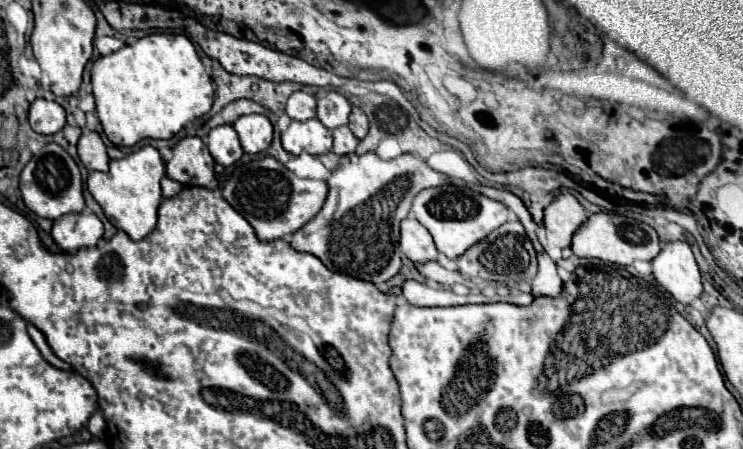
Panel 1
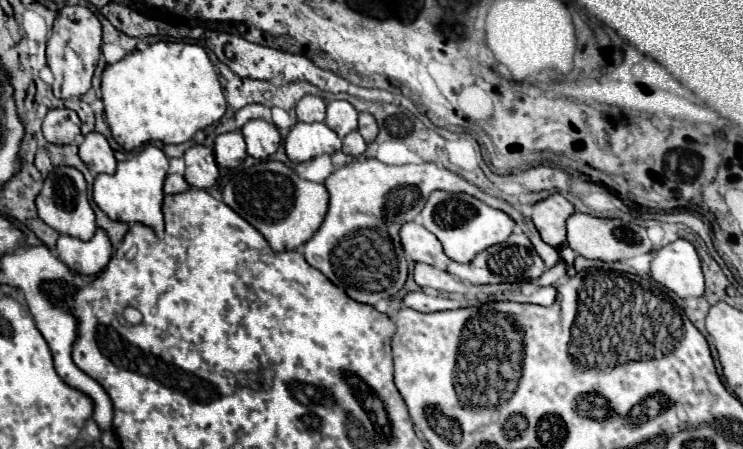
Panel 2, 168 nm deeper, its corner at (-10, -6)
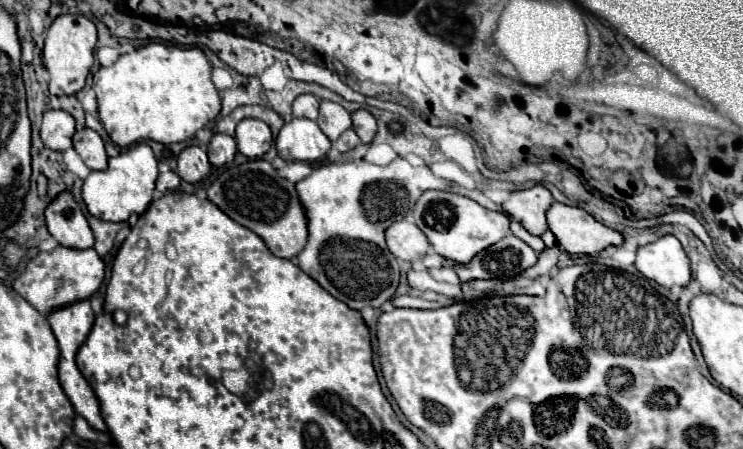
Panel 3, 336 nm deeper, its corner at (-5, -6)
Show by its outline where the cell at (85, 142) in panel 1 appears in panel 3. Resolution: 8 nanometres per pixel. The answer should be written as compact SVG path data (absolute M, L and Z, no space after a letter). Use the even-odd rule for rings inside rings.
M83 128L81 132L75 132L73 148L81 156L81 160L85 162L85 166L89 170L105 170L107 168L107 152L105 152L101 136L95 130Z

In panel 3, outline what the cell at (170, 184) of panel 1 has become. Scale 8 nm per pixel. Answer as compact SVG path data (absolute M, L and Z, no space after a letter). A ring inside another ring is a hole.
M171 170L165 172L165 174L159 174L159 178L157 178L157 190L163 192L163 194L171 192L171 190L177 190L179 184L181 184L181 178Z

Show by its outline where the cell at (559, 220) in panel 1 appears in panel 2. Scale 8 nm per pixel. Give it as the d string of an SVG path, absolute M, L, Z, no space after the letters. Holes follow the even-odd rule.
M550 194L548 198L532 206L532 222L540 232L540 238L558 248L566 240L564 220L574 212L574 206L562 194Z

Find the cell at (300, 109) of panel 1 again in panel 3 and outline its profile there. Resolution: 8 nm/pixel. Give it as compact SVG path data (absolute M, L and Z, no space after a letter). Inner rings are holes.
M301 94L293 102L293 116L295 118L309 118L317 120L319 116L319 100L313 94Z

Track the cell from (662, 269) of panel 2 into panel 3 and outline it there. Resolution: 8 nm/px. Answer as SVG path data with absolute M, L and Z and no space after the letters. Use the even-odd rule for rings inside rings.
M665 234L637 252L637 270L659 286L687 286L691 282L691 264L681 242Z

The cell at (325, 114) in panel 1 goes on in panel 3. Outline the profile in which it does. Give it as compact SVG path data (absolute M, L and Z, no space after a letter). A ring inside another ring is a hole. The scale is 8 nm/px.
M323 100L323 102L321 102L321 108L319 108L317 124L319 124L319 128L323 130L323 134L325 134L331 142L335 142L345 130L351 128L351 114L349 114L341 104Z

